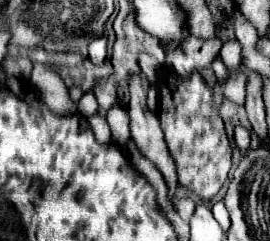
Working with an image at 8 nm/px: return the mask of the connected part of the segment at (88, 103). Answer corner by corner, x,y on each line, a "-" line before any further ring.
86,92
86,94
82,96
82,100
78,102
78,110
80,110
80,114
84,114
86,118
88,118
88,116
94,116
94,114
98,112
98,104
96,104
96,98
94,98
92,92

